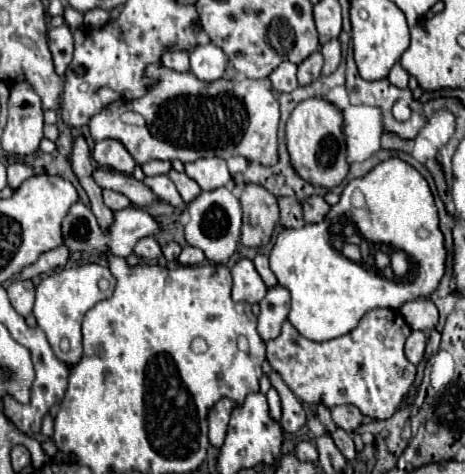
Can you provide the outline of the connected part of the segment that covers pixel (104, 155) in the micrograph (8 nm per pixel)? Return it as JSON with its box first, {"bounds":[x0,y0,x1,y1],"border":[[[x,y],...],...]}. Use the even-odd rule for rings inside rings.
{"bounds":[93,140,135,174],"border":[[[101,140],[95,144],[93,148],[93,158],[97,160],[99,166],[107,166],[115,172],[121,172],[121,174],[131,174],[133,168],[135,168],[135,160],[133,156],[125,150],[125,146],[117,140]]]}

